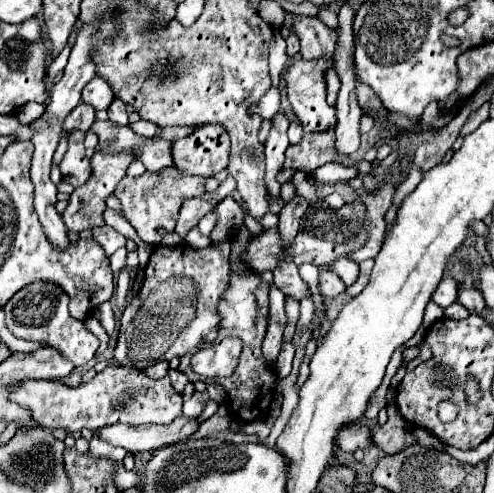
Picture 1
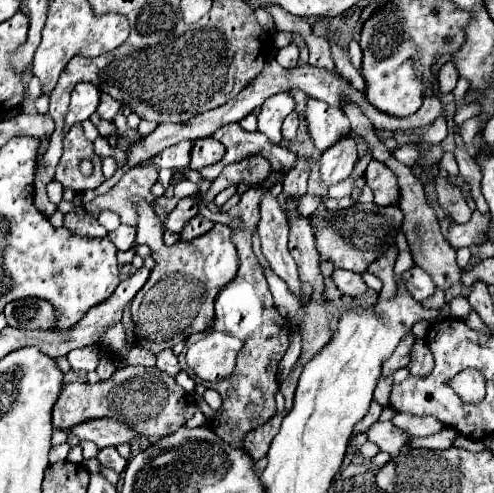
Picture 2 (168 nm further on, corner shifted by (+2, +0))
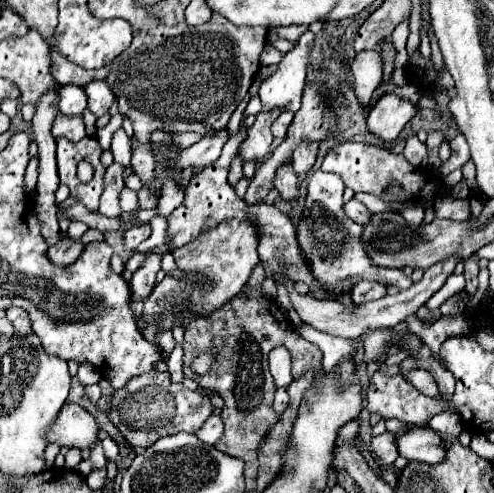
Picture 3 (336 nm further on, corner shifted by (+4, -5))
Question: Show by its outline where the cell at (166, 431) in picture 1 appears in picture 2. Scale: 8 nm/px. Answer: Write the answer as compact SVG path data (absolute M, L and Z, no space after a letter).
M97 418L97 420L81 422L71 428L71 434L77 440L95 442L99 448L117 446L121 442L131 442L133 438L139 436L139 434L133 434L133 430L129 430L129 426L125 426L113 418Z

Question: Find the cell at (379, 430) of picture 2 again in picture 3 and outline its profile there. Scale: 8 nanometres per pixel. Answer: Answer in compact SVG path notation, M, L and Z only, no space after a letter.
M411 427L409 431L395 435L395 445L401 457L409 461L439 463L445 457L443 443L435 431L429 427Z

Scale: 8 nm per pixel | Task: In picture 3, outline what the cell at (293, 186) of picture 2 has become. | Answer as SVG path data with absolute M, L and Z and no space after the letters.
M303 143L301 147L297 147L297 151L293 153L293 171L297 173L297 177L305 175L315 165L317 149L319 143Z

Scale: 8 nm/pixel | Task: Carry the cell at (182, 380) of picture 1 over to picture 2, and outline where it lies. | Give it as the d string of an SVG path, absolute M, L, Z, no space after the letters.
M161 350L159 354L157 354L157 368L159 370L165 370L167 374L177 374L181 368L179 368L179 362L177 362L177 356L173 354L173 350Z

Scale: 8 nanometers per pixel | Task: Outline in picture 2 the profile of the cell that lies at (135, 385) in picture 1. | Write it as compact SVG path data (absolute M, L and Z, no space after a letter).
M127 366L119 368L109 380L97 384L65 384L61 398L53 408L53 426L61 430L71 430L75 424L93 418L115 418L117 422L133 426L139 436L149 440L159 440L173 434L197 412L195 398L181 388L179 404L179 384L167 372L159 368Z

